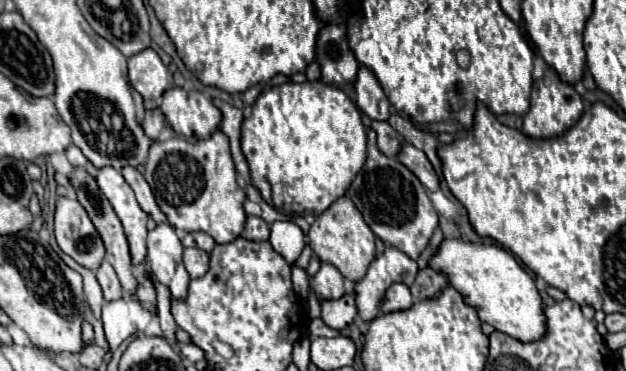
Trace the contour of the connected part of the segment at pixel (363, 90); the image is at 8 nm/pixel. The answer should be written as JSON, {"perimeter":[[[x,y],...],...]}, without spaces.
{"perimeter":[[[360,66],[354,86],[356,86],[358,108],[374,120],[388,120],[390,102],[386,100],[386,94],[382,92],[374,72],[370,72],[366,66]]]}

